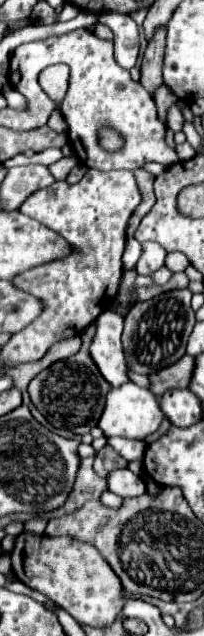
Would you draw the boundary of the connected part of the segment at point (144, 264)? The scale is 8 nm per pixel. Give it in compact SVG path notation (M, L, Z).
M151 241L143 243L143 255L135 267L137 273L139 275L153 275L159 267L165 265L165 255L167 255L167 251L161 245L151 243Z

